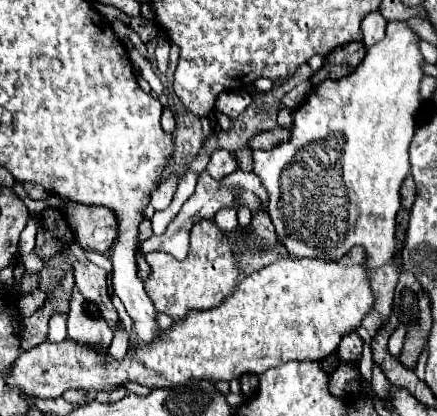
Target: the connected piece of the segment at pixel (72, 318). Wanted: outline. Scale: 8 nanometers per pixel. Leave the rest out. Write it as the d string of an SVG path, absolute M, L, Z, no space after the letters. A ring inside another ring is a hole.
M73 290L71 296L71 310L69 310L69 338L73 342L83 342L99 352L107 352L113 334L107 330L107 324L103 324L103 318L91 318L85 314L85 300L79 294L79 290Z

